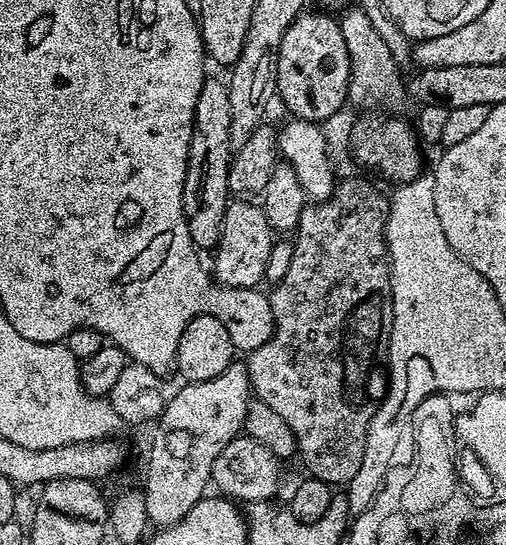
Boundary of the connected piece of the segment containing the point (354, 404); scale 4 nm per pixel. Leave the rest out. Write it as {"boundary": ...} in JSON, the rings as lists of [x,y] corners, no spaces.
{"boundary":[[[348,178],[341,186],[339,183],[333,189],[331,198],[316,200],[305,205],[294,231],[290,268],[286,271],[286,276],[282,276],[282,280],[271,287],[272,290],[268,294],[276,327],[270,340],[262,344],[262,348],[251,351],[246,359],[248,378],[252,381],[255,397],[272,408],[274,412],[278,412],[278,415],[289,424],[290,430],[294,432],[294,440],[297,441],[298,458],[304,461],[304,466],[308,469],[307,473],[313,478],[327,482],[333,488],[347,487],[348,482],[354,480],[358,468],[362,468],[362,452],[366,452],[366,432],[388,388],[386,351],[388,337],[392,335],[392,273],[388,267],[388,244],[384,241],[384,224],[389,201],[387,193],[380,194],[379,188],[371,186],[366,179]]]}

